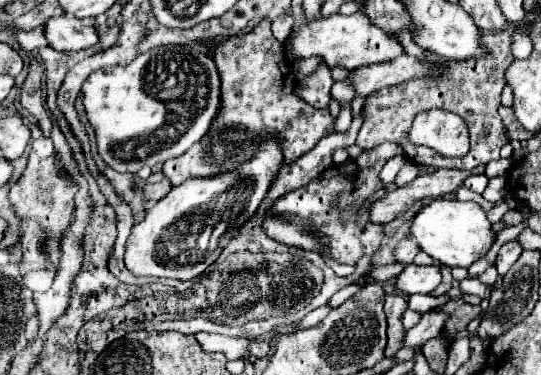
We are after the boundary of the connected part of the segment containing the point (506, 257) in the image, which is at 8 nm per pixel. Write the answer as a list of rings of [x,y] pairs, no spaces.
[[[512,240],[512,242],[506,242],[500,252],[498,252],[498,258],[496,258],[496,270],[500,276],[504,276],[510,266],[516,262],[516,258],[522,254],[522,246],[518,240]]]

